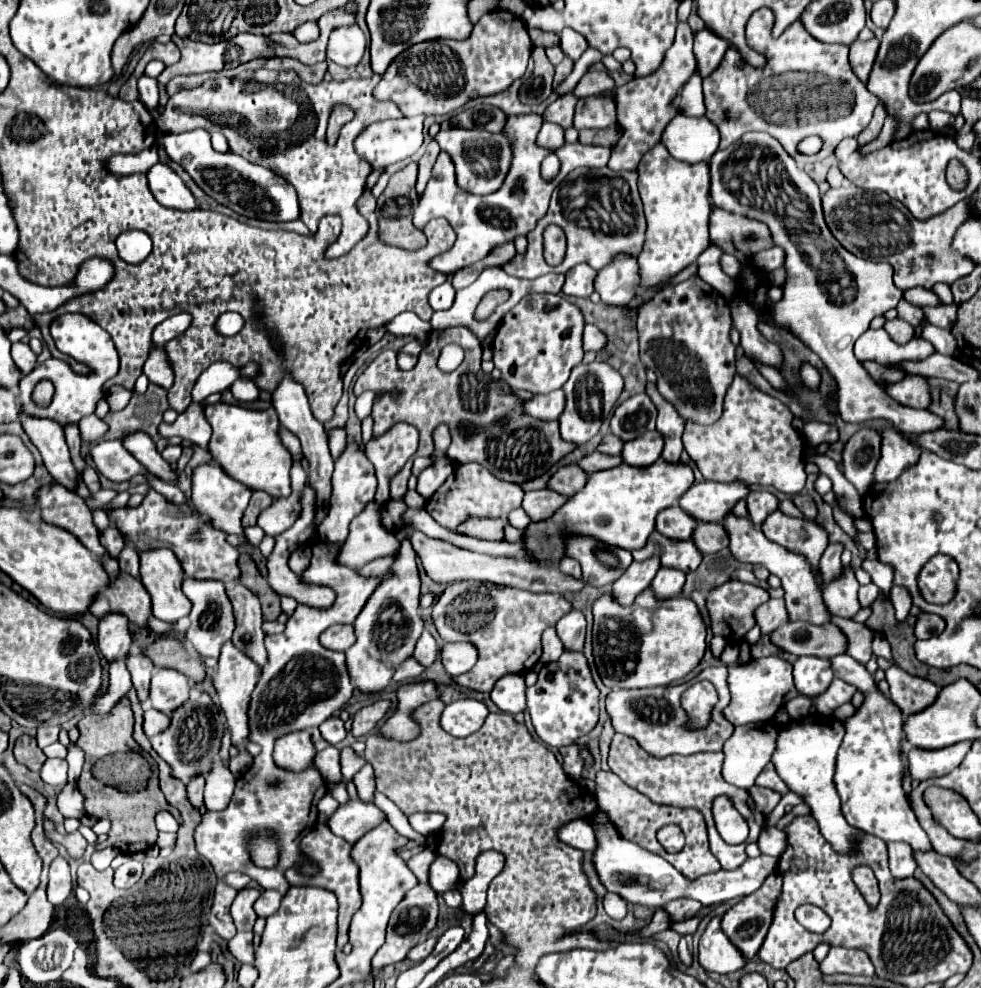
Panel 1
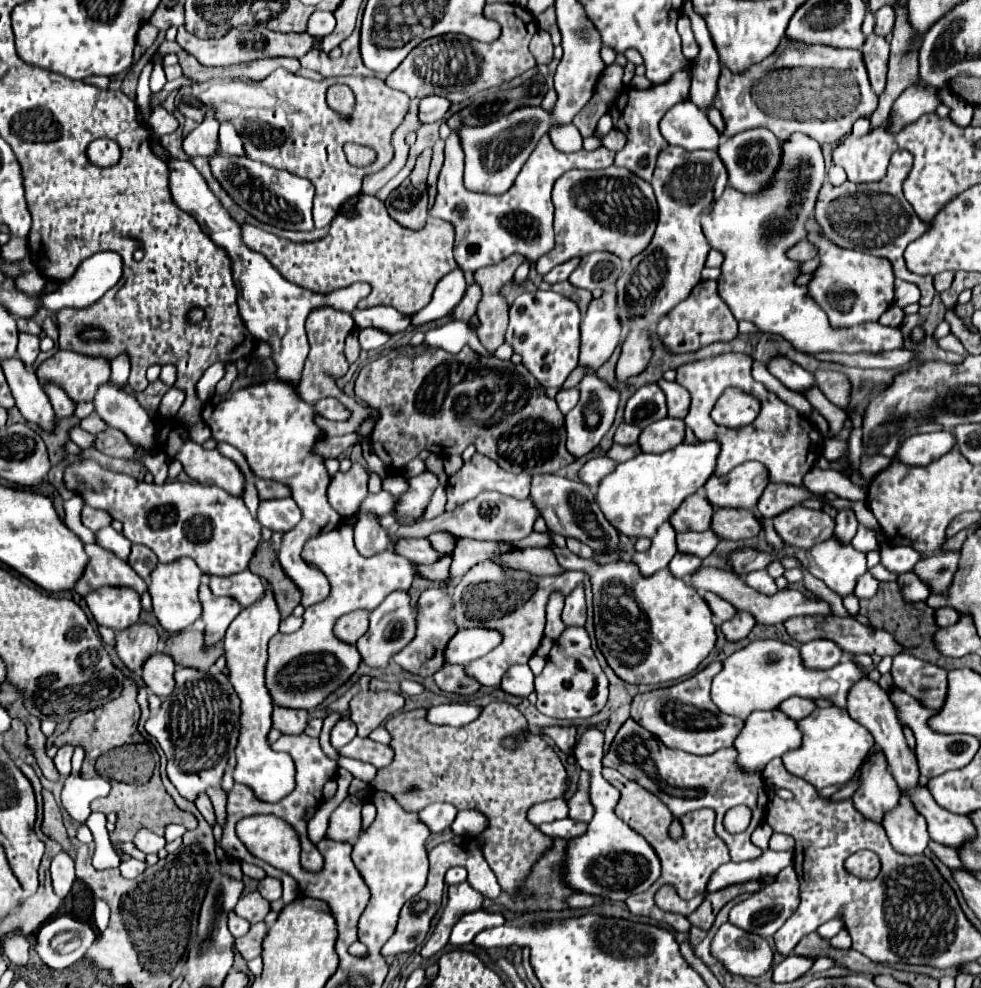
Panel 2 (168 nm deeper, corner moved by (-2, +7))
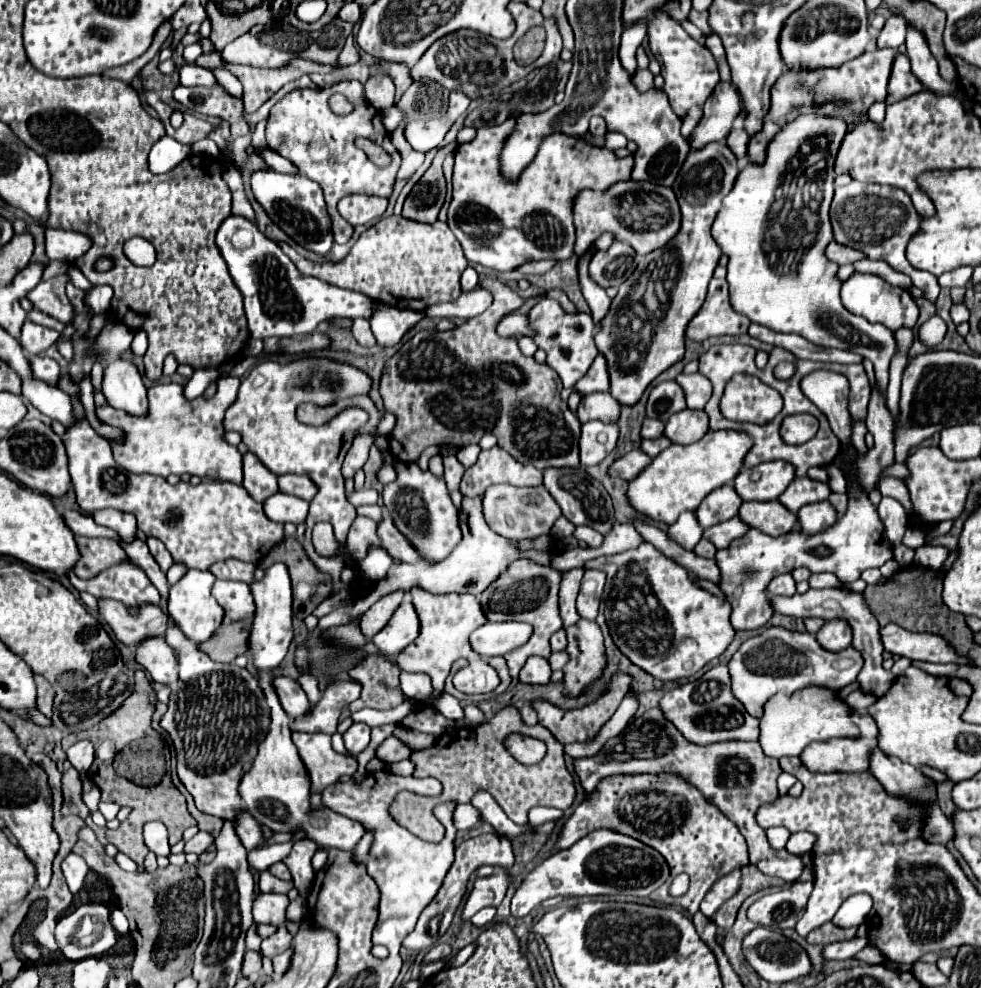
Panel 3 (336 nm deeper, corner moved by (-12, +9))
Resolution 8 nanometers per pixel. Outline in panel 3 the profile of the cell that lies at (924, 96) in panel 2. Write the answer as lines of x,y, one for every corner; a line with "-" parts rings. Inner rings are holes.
908,25
906,49
908,49
908,59
912,63
912,73
922,81
924,89
930,89
930,91
940,93
940,95
954,95
956,85
948,83
940,77
938,63
928,49
926,37
922,35
922,31
918,31
912,25

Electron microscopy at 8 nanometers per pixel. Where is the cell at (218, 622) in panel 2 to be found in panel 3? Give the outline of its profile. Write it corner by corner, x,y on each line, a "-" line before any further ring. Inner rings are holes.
216,579
212,587
212,595
226,611
226,621
240,621
254,615
256,611
250,587
242,581

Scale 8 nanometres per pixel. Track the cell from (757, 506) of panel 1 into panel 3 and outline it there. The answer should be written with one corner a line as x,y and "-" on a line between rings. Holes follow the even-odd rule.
804,475
804,477
794,479
790,483
790,487
778,497
778,501
782,501
784,507
788,507
790,511
796,513
800,507
804,507
808,503
818,503
818,501
828,499
830,493
832,491
830,491
828,483
814,481
808,475

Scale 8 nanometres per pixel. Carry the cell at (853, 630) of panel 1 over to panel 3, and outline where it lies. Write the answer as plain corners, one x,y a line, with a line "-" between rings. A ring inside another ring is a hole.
820,501
814,505
804,505
798,511
798,521
802,525
802,531
808,535
814,535
822,529
828,529
836,523
836,509
830,501

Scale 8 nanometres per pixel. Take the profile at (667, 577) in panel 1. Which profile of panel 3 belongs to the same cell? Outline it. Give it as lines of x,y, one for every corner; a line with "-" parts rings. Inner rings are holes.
700,539
700,543
696,545
694,553
696,553
696,555
700,555
700,557
710,559
710,557
714,557
714,555
716,555
716,547
714,547
708,539

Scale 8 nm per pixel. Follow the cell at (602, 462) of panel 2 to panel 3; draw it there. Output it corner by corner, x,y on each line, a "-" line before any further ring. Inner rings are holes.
640,449
630,451
630,453
626,453
624,457
620,457
620,459
616,459
612,463
610,475
612,477
622,477
626,481
632,481
640,471
644,471
644,467
648,467
650,461
652,459
644,451
640,451

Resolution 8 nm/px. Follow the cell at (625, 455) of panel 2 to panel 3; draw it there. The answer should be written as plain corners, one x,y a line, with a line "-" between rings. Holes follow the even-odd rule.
664,435
658,439
644,439
642,441
642,451
646,451
650,457
656,457
666,447
670,447
670,439
664,439

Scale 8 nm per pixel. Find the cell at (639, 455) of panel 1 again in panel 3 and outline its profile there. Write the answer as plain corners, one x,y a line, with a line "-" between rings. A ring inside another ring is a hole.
684,409
674,413
664,429
664,435
672,443
688,445
696,443
708,433
708,415
702,409

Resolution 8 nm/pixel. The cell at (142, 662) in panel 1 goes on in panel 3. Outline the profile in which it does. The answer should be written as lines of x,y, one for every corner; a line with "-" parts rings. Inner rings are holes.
98,599
98,613
110,625
116,639
128,647
136,647
140,641
144,641
146,637
152,637
152,635
162,637
164,631
168,629
168,621
170,621
168,615
158,605
140,605
136,613
130,613
124,603
118,603
114,599

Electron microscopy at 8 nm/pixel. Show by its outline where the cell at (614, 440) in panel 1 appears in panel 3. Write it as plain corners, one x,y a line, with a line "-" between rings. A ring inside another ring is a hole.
646,419
644,425
642,425
642,437
644,439
660,437
662,435
662,427
664,427
664,423
660,419

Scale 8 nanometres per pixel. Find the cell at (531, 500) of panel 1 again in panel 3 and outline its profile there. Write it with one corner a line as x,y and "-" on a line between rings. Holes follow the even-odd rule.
548,467
548,469
544,469
544,487
560,503
562,515
566,519
570,519
574,525
588,525
588,527
600,531
602,535
606,535
612,529
614,509
612,509
610,495
604,489
604,485
598,479
590,477
582,467
576,467
576,469

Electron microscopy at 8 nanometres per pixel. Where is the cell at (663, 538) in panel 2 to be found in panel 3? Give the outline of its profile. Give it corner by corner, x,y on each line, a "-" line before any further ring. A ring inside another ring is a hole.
684,511
680,517
678,517
678,521
674,523
674,525
670,525
670,529
668,529
668,535
676,541
676,543
680,543
682,547
686,547
686,549
694,549
696,547
696,543
702,539
702,527
700,527
700,523
698,523
698,519
696,519
696,513
694,511

